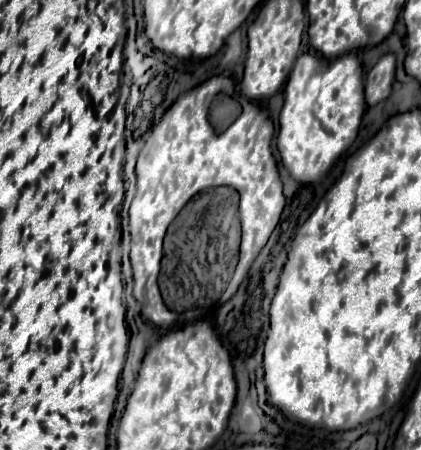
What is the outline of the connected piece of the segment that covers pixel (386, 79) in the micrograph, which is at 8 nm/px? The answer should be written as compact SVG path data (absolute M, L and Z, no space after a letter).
M384 54L376 62L376 66L366 74L366 102L368 102L368 106L376 106L378 102L382 102L390 96L394 68L396 68L394 54Z

